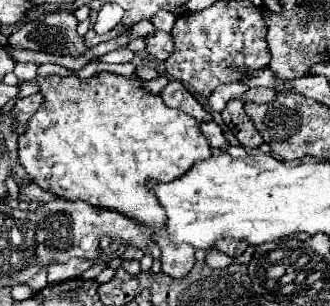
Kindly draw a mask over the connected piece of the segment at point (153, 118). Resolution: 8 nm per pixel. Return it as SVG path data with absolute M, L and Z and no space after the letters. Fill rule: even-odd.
M101 72L95 78L81 80L77 76L69 78L37 78L41 84L41 94L45 102L41 110L33 114L29 120L29 130L21 136L19 158L25 166L27 174L33 176L35 184L57 194L67 200L81 200L89 206L107 208L125 214L141 222L141 226L149 226L155 234L155 242L161 248L161 264L163 272L171 278L183 278L191 272L195 264L195 248L193 246L175 246L165 232L165 210L155 198L155 194L147 188L149 182L173 182L181 178L195 162L207 160L213 154L213 148L203 138L199 124L187 116L183 110L173 110L163 104L161 96L153 96L139 86L139 78L127 80L125 76L117 76L111 72Z

